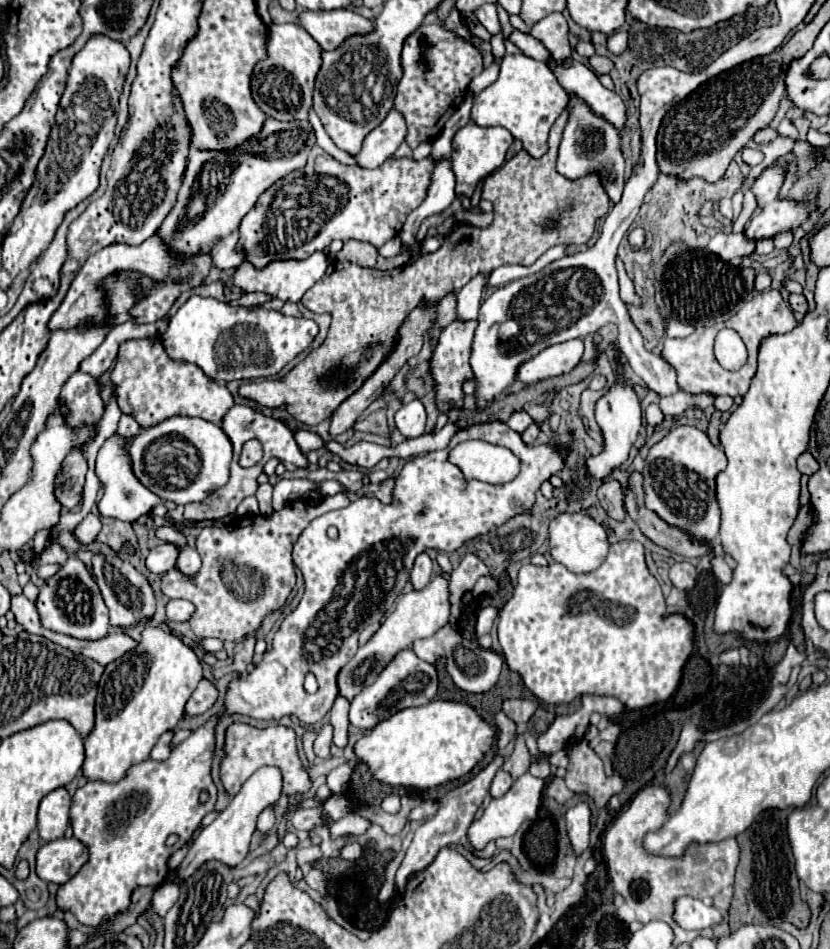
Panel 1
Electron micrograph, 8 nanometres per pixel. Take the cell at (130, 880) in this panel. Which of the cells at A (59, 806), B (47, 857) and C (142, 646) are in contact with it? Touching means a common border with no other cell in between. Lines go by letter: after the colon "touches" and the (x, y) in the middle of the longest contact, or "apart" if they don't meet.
A: touches (70, 808)
B: touches (83, 863)
C: touches (122, 776)

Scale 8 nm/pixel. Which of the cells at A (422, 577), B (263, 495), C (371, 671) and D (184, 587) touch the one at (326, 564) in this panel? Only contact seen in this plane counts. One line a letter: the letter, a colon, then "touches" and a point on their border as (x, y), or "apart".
A: touches (414, 563)
B: apart
C: touches (340, 669)
D: touches (306, 526)

